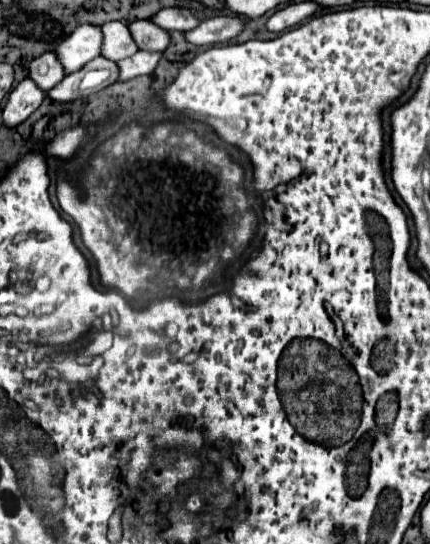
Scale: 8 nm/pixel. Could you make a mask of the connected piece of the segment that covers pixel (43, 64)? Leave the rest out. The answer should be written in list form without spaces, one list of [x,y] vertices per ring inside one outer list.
[[[43,53],[43,57],[37,57],[29,65],[29,77],[45,91],[53,89],[57,83],[63,81],[65,69],[59,63],[55,53]]]

